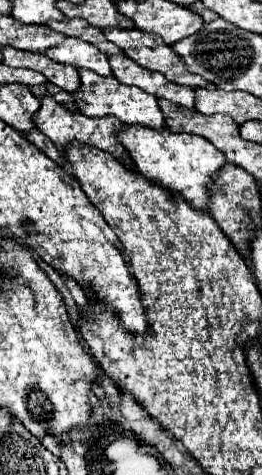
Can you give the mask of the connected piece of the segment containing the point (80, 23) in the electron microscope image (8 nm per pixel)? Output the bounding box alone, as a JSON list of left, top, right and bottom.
[45,19,123,57]

